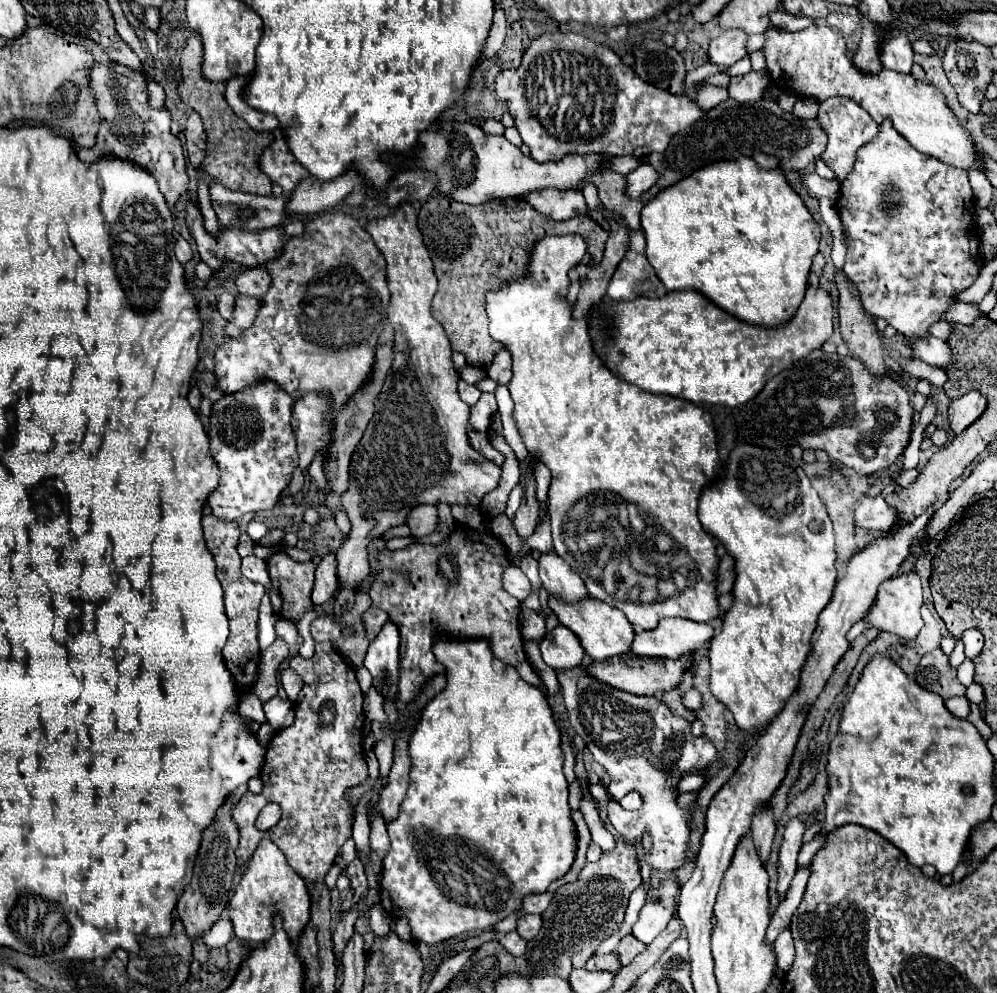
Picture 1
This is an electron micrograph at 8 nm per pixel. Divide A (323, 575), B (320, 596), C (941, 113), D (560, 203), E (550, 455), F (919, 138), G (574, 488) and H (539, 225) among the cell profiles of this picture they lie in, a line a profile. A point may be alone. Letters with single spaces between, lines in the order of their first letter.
A B
C F
D
E G
H

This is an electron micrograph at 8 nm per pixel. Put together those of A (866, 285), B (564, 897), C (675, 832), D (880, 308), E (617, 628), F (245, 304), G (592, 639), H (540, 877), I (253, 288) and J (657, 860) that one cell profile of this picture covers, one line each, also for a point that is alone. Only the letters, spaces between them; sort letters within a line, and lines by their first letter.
A D
B
C J
E G
F
H
I

